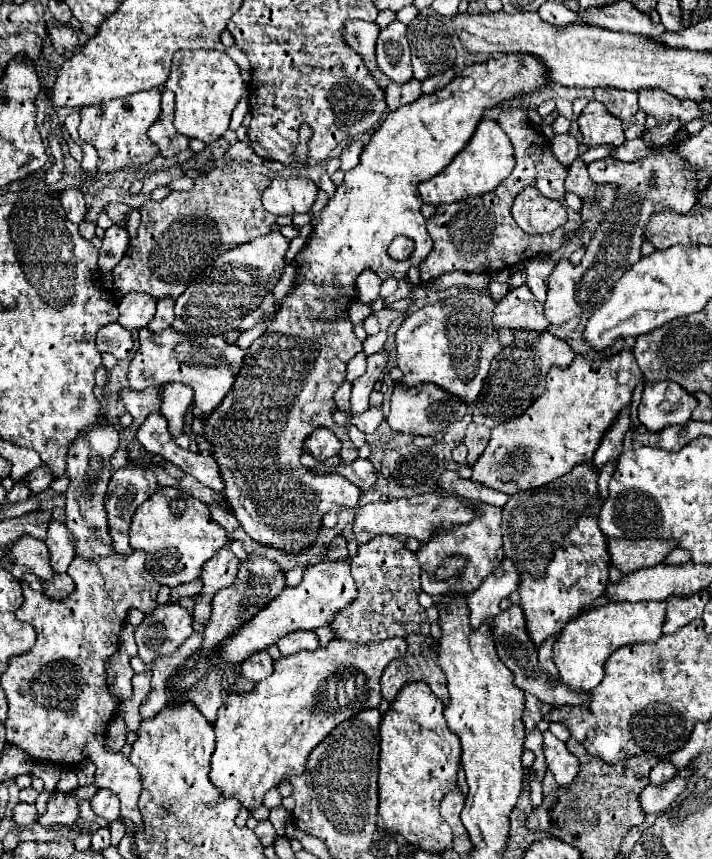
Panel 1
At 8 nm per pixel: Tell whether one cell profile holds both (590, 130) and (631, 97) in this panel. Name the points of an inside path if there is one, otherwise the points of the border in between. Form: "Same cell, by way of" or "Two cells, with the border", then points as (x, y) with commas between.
Two cells, with the border (594, 99), (601, 101), (605, 105), (605, 108), (607, 108), (607, 112), (610, 112), (613, 116), (616, 116), (625, 125)

